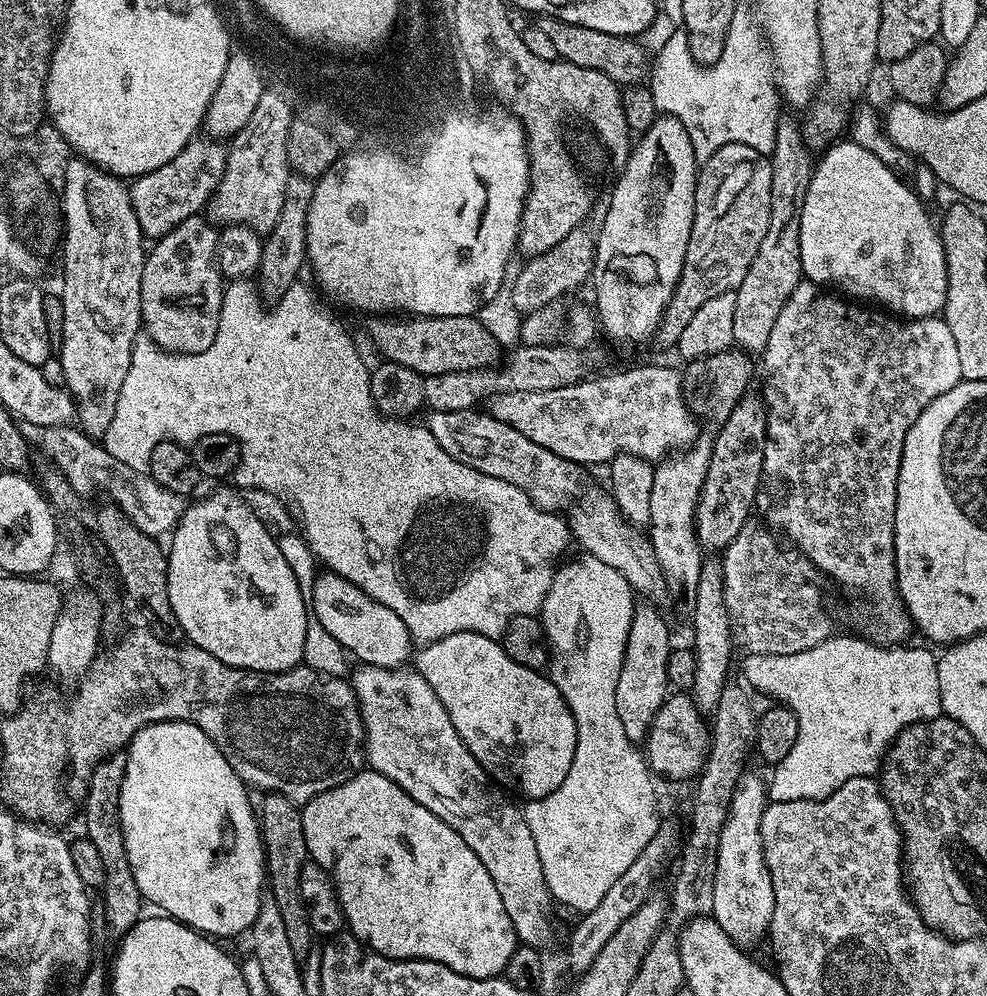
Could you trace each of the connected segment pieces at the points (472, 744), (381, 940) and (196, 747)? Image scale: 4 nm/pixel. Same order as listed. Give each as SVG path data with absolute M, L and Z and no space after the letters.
M455 632L432 644L423 645L416 656L415 671L430 682L430 690L438 694L438 702L446 706L458 738L474 754L478 763L488 771L497 784L509 793L521 792L525 801L541 800L554 794L566 774L570 774L570 762L574 762L576 749L576 723L570 706L561 698L554 682L543 671L523 668L510 654L506 654L500 640L491 640L477 632Z
M361 770L357 776L350 778L350 782L342 782L342 786L334 786L303 805L302 826L306 834L306 846L311 863L325 868L336 884L336 893L344 911L347 931L357 936L371 951L388 956L391 960L433 960L466 978L495 980L503 973L510 956L516 950L518 941L514 926L506 915L506 906L502 906L502 897L499 896L498 889L494 887L494 878L490 878L490 870L486 870L486 866L482 866L482 858L478 858L478 854L474 854L474 850L466 846L462 834L446 826L442 818L430 814L426 806L414 802L414 798L410 798L410 794L402 790L402 786L398 786L381 772Z
M167 720L146 726L134 734L131 744L127 745L126 778L122 778L122 798L120 799L120 817L122 830L126 838L126 854L130 857L130 870L134 870L134 882L138 882L138 890L144 895L149 905L157 904L163 915L172 917L180 923L203 932L209 938L220 936L236 936L239 932L247 933L252 923L258 918L261 900L266 896L266 865L264 863L264 842L258 823L254 804L248 801L249 789L244 781L238 778L236 771L226 762L222 750L214 746L214 742L198 726L181 720Z

